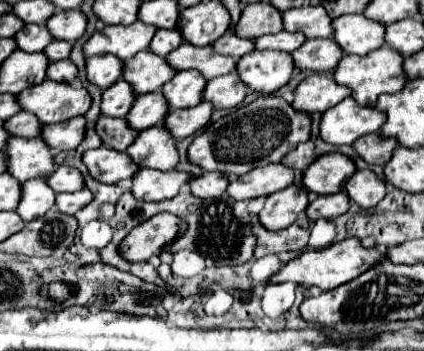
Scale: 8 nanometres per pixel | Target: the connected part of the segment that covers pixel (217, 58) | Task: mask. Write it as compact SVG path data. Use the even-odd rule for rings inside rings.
M190 43L180 45L180 49L174 49L174 53L168 53L168 63L172 63L178 71L182 69L196 69L202 73L208 81L226 73L232 73L236 69L236 61L226 55L218 55L208 47L196 47Z

